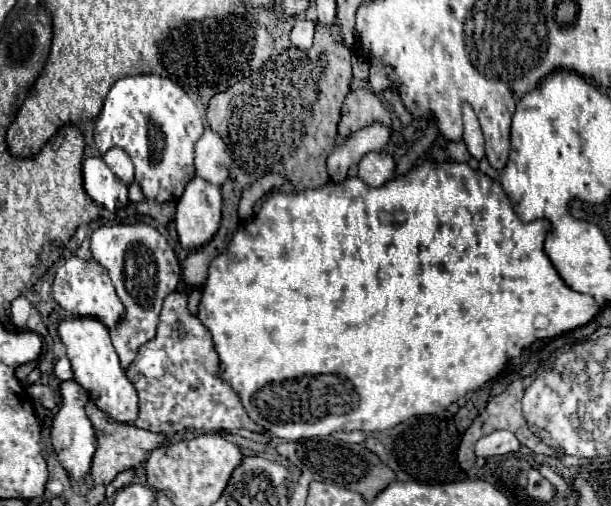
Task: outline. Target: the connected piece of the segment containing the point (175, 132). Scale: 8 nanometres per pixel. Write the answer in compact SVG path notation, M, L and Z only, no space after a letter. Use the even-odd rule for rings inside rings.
M157 74L127 76L113 84L105 106L95 122L95 144L103 152L113 146L123 148L135 164L135 182L141 184L145 198L159 202L177 200L187 182L195 176L193 150L201 138L205 122L199 108L171 78Z

